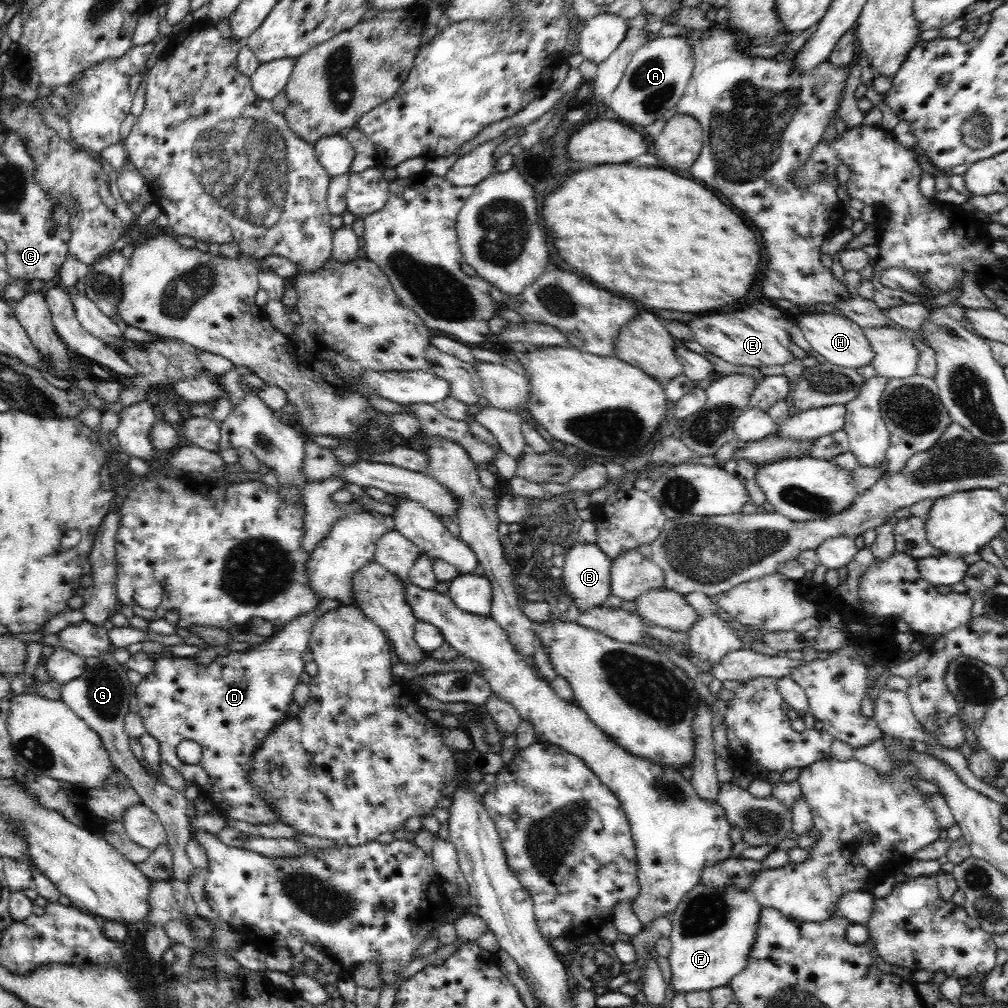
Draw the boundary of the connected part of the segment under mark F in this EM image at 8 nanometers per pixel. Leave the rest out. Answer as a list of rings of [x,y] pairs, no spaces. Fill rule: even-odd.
[[[704,883],[697,884],[670,914],[672,921],[672,931],[670,941],[672,950],[669,954],[670,962],[670,987],[675,994],[688,994],[688,992],[704,992],[727,986],[730,980],[739,974],[748,961],[752,944],[756,939],[756,924],[760,916],[760,905],[754,899],[749,889],[736,891],[736,889],[710,888]]]

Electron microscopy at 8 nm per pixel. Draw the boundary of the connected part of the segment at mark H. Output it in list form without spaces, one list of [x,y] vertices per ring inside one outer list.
[[[816,311],[800,315],[796,321],[810,346],[818,354],[822,354],[828,363],[853,369],[870,364],[874,351],[863,333],[863,328],[851,318],[836,313]]]

